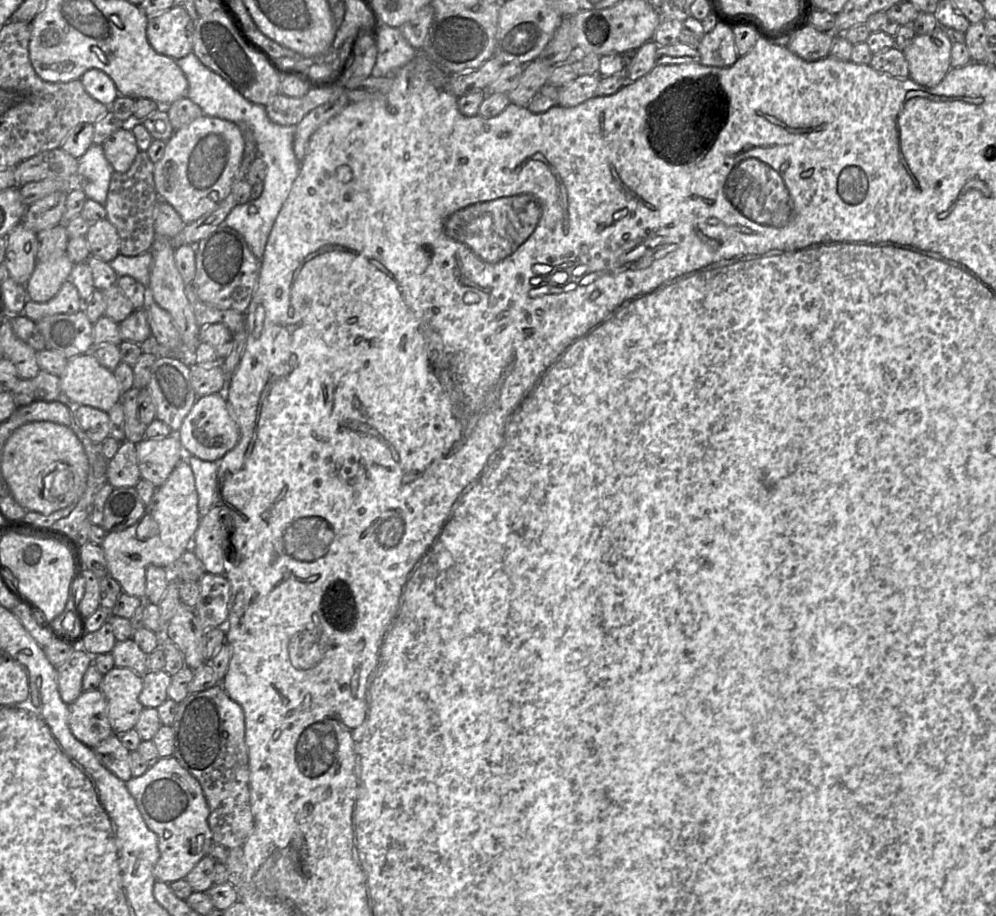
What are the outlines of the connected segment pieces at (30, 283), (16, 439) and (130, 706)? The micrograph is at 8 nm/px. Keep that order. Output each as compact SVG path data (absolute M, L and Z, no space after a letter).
M66 254L47 261L37 261L34 270L25 284L28 299L34 302L47 302L69 279L74 263Z
M35 421L20 426L7 438L1 470L14 499L26 511L49 515L77 503L84 494L89 460L82 442L70 426Z
M114 666L103 675L99 685L107 702L107 714L114 734L133 729L144 708L139 701L142 675L126 667Z

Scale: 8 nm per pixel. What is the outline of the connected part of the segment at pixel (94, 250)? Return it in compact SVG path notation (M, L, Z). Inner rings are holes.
M106 218L90 224L85 237L91 256L109 263L120 253L118 232Z

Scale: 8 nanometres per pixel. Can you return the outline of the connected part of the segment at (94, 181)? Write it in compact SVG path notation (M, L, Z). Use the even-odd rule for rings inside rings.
M92 144L78 159L74 184L84 191L88 199L105 206L113 172L102 145Z

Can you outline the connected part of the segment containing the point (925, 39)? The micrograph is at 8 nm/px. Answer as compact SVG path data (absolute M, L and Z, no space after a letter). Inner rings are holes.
M941 26L929 34L916 35L911 45L902 51L908 61L909 77L917 84L925 87L937 86L952 68L951 50L952 43Z

